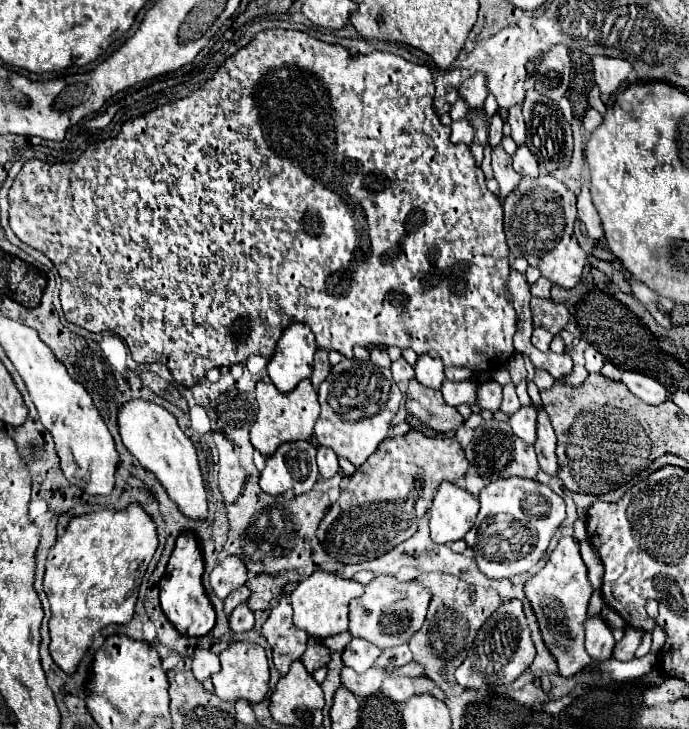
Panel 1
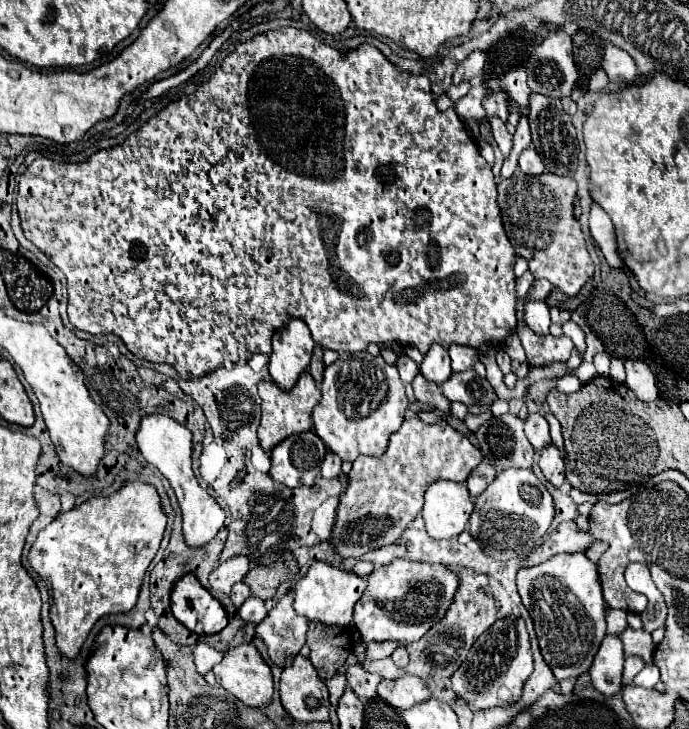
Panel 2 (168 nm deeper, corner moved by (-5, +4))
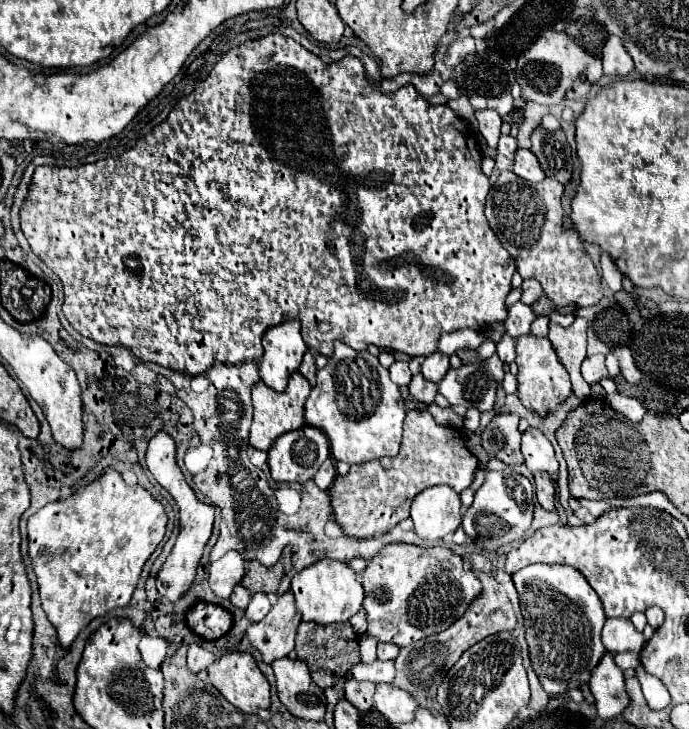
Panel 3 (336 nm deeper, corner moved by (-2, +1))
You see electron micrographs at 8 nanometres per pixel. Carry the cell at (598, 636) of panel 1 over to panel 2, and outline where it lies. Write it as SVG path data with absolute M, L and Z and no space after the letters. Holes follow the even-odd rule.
M606 636L590 668L592 686L604 696L618 694L622 688L622 664L624 650L620 638Z

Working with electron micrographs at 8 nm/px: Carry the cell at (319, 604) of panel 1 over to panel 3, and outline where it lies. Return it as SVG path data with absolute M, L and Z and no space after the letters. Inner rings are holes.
M321 559L315 565L305 567L293 577L291 591L295 595L295 607L303 615L303 621L315 621L323 625L347 623L363 605L361 577L347 563L335 559Z

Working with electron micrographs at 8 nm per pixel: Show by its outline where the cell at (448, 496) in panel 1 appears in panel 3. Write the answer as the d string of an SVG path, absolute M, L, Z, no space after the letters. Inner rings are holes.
M447 485L425 489L413 499L411 519L415 533L425 541L439 541L461 525L461 499Z

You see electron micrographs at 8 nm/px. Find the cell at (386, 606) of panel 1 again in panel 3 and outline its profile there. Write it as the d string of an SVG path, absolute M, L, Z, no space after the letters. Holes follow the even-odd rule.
M393 543L387 545L375 555L365 571L361 573L361 583L365 589L365 601L363 609L367 611L367 635L385 641L385 643L395 643L399 647L411 645L413 641L419 641L427 635L435 635L443 629L447 629L463 611L467 609L467 603L475 599L481 591L481 583L475 577L473 571L463 569L463 561L459 555L455 555L447 547L415 547L415 545L405 545L405 543Z

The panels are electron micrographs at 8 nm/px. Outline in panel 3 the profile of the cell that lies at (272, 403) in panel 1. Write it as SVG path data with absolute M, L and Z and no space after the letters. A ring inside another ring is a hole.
M293 373L289 377L289 385L283 393L277 393L273 389L269 389L265 383L257 383L253 387L253 425L251 425L251 433L249 433L249 441L255 449L261 449L261 451L269 451L269 447L273 445L273 441L283 435L283 433L289 433L289 431L295 431L295 429L301 429L305 425L305 417L303 417L303 405L305 405L305 399L311 391L311 385L307 379L303 379L303 375L299 373Z

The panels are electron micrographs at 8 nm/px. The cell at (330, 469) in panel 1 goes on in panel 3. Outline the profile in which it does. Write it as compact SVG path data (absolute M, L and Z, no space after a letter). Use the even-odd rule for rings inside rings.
M327 459L327 461L319 467L319 471L317 471L317 475L313 477L313 481L315 481L321 489L329 489L331 483L335 481L335 475L337 475L337 469L335 469L333 461Z

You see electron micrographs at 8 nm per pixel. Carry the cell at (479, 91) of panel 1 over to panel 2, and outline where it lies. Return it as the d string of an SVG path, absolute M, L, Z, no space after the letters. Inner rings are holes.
M474 50L474 52L470 52L470 54L466 56L466 60L454 70L452 80L454 80L454 84L460 84L460 82L464 82L464 80L470 80L470 78L482 74L482 70L484 70L484 52Z

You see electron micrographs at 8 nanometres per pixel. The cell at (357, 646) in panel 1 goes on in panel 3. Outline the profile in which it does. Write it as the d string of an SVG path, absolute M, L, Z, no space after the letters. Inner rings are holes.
M379 643L377 645L377 657L381 661L387 661L387 659L395 659L399 655L399 647L393 645L393 643Z

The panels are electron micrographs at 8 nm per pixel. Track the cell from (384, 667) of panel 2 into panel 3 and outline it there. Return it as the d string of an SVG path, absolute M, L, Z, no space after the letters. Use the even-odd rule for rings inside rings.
M367 635L361 637L361 661L365 661L365 663L373 663L373 661L377 659L375 647L377 647L377 641L375 641L375 639L369 639Z

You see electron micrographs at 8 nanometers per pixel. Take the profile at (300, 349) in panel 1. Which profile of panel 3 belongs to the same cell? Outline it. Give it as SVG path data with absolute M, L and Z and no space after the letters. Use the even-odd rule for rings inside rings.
M297 321L279 323L263 335L265 353L261 357L259 373L267 387L283 391L287 387L289 375L299 369L307 345L301 337L301 325Z

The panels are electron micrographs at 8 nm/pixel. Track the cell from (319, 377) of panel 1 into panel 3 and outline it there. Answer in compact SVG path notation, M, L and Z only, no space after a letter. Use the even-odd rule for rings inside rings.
M311 351L305 353L303 363L301 363L301 367L299 367L299 373L305 375L307 381L309 381L311 385L315 385L315 373L317 373L317 367L315 367L315 357L313 357Z

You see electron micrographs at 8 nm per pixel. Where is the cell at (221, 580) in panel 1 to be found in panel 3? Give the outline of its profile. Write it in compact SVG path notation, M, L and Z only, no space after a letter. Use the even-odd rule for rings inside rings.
M229 551L227 555L209 565L209 587L217 597L227 599L233 587L243 579L243 575L245 575L243 557L237 551Z

